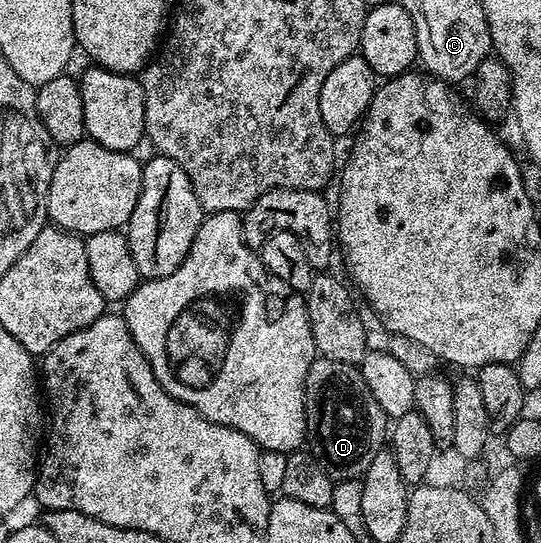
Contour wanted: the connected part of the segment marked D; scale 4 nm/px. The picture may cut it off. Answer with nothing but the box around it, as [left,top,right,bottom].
[305,355,387,482]

